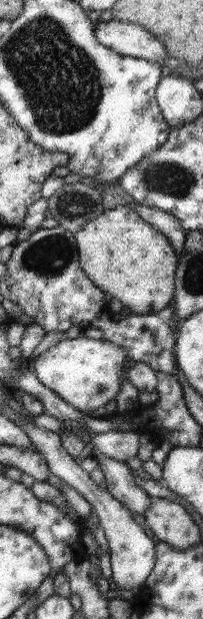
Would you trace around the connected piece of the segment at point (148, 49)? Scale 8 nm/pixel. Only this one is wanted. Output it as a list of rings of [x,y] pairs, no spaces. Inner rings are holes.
[[[100,19],[95,24],[95,36],[103,46],[111,47],[120,55],[145,59],[152,63],[160,63],[169,57],[169,51],[162,41],[134,23],[115,20],[106,23]]]

